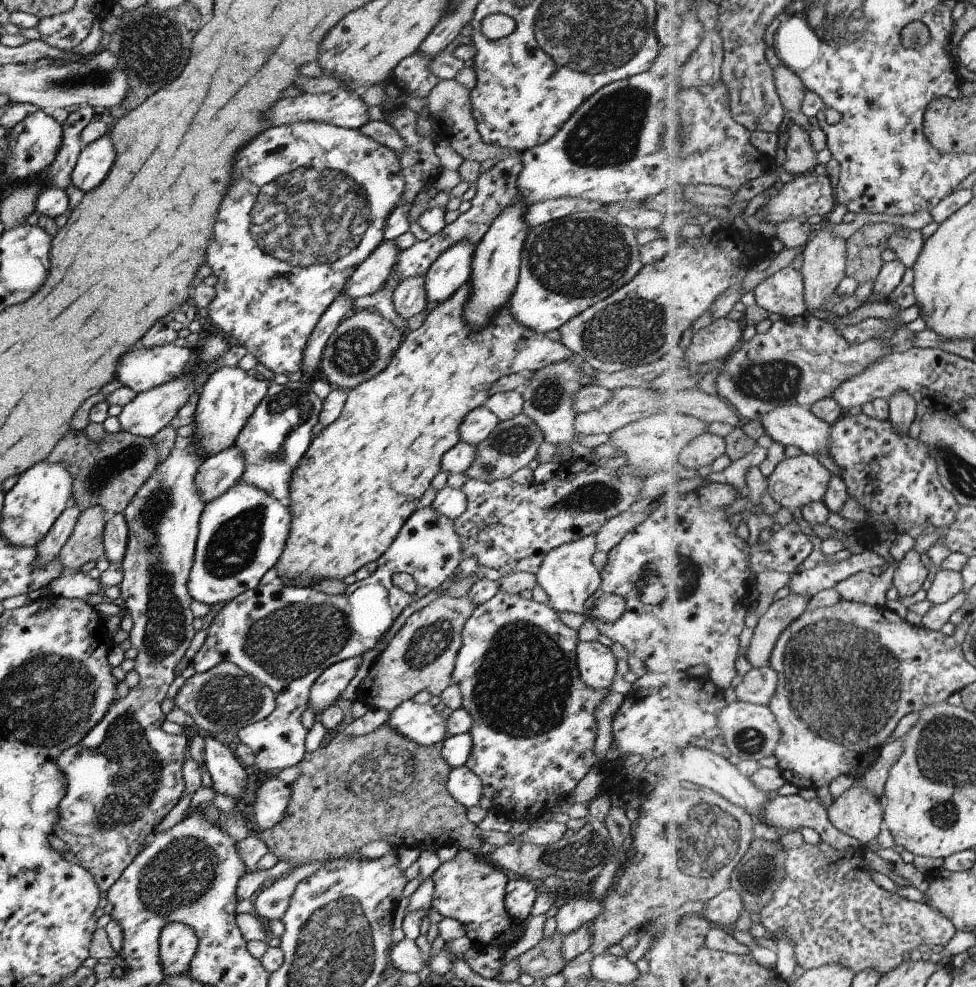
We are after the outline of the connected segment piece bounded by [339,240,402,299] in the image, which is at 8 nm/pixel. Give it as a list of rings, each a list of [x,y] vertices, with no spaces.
[[[383,240],[378,248],[361,261],[345,281],[339,296],[355,299],[357,296],[365,296],[381,290],[396,261],[396,254],[402,251],[395,248],[390,241]]]

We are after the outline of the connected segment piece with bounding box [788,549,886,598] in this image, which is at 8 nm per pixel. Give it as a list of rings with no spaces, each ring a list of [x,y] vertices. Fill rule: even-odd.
[[[870,549],[860,555],[852,555],[839,563],[822,562],[814,569],[793,573],[788,588],[796,595],[814,597],[827,589],[837,588],[841,580],[847,580],[860,572],[885,564],[885,558]]]

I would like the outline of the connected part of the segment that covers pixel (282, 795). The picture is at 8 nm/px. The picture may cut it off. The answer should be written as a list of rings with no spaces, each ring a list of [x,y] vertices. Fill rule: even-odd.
[[[277,778],[263,781],[257,788],[253,803],[254,832],[269,830],[282,819],[290,794],[288,783],[281,782]]]

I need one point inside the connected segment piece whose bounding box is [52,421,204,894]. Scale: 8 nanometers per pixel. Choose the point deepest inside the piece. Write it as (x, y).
(123, 776)

